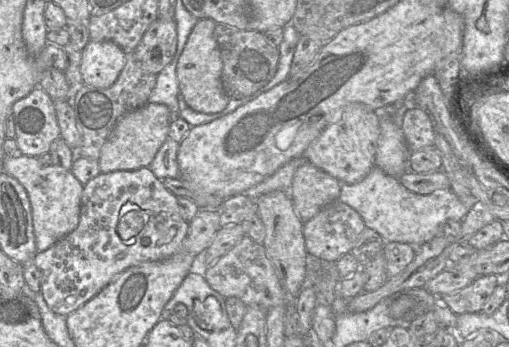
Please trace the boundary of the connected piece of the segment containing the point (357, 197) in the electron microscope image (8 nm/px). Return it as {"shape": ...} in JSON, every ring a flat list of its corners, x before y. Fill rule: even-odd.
{"shape":[[374,167,357,183,341,183,338,200,356,210,366,227,376,231,386,242,407,243,414,247,420,247,440,235,448,220,461,222,469,211,450,189,420,195,407,190,399,177,390,176,379,167]]}

